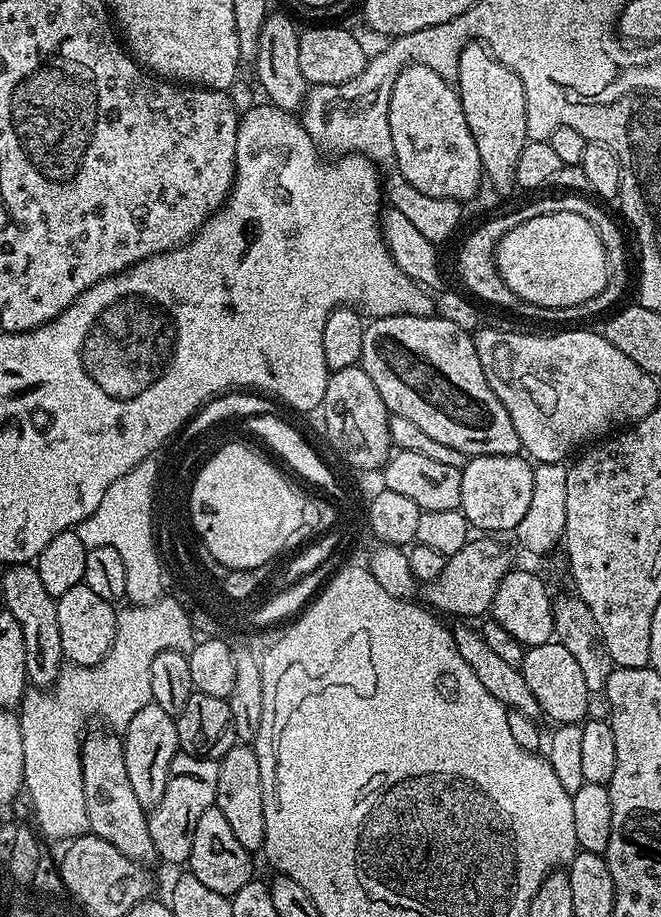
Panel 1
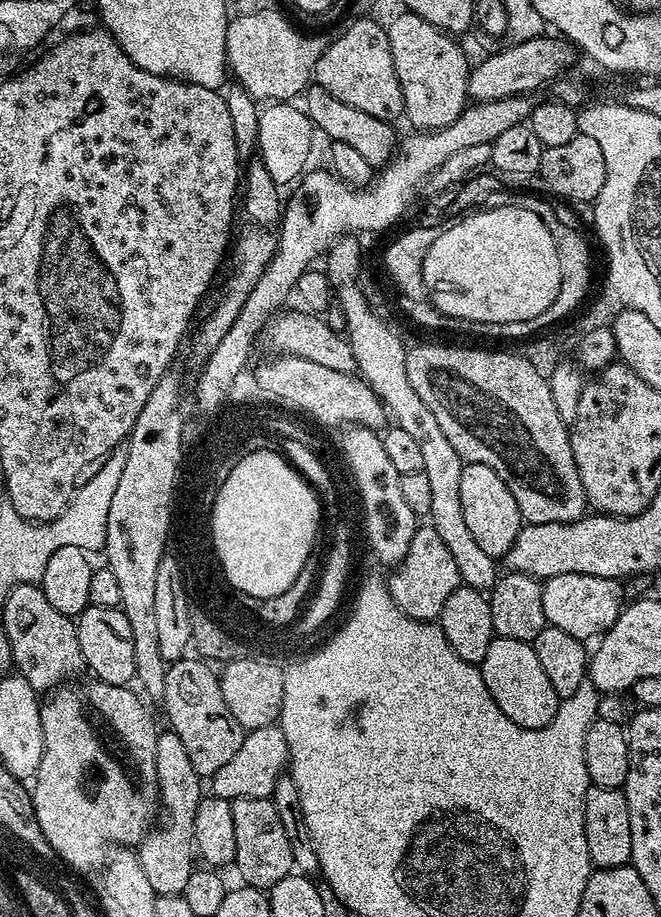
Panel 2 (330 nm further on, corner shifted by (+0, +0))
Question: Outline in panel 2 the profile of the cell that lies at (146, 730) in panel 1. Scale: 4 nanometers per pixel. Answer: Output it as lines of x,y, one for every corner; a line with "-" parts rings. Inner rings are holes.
171,730
161,731
156,737
156,749
154,750
154,766
158,770
158,786
160,787
160,803
162,816
168,819
168,824
159,825
160,832
157,830
149,831
148,835
140,841
138,845
138,855
142,870
146,870
146,878
150,886
156,891
157,896
178,896
186,890
186,881
194,871
192,856
194,860
194,841
192,838
192,827
194,826
194,814
198,810
202,799
200,784
201,776
196,773
194,766
190,766
190,758
186,754
186,746
182,746
182,738

